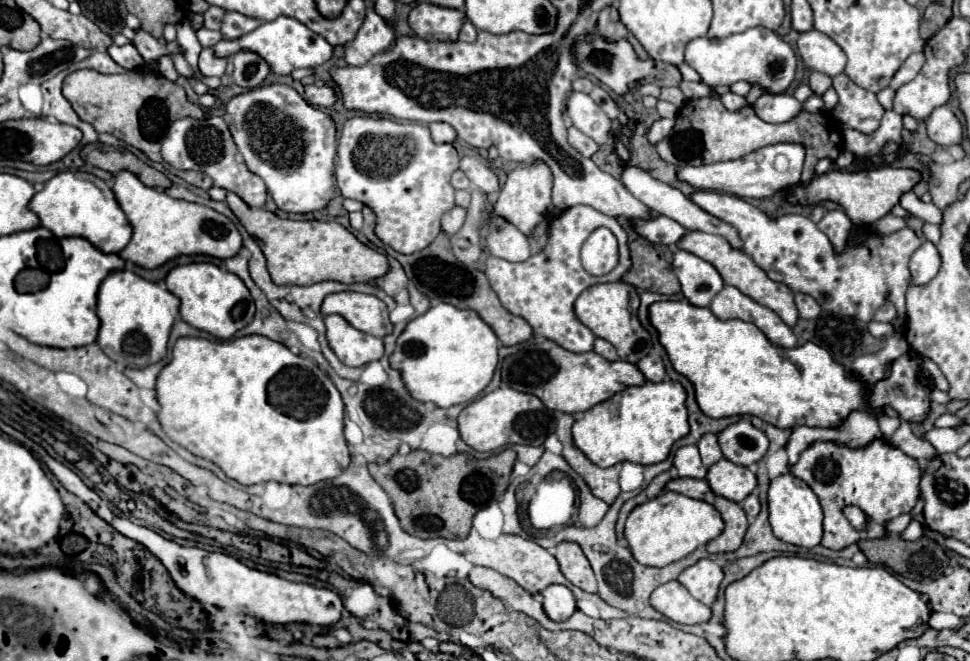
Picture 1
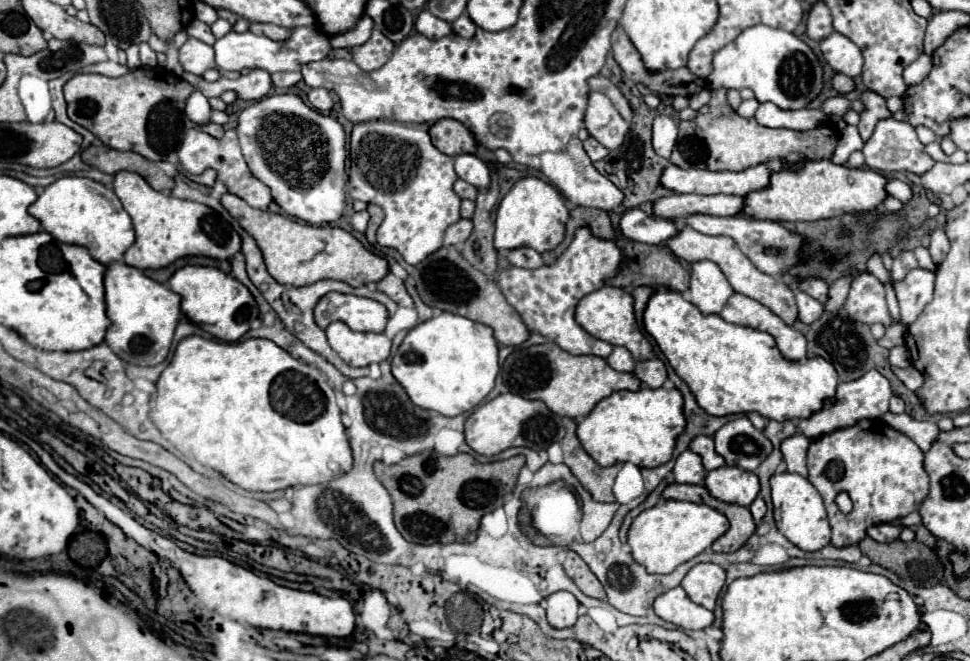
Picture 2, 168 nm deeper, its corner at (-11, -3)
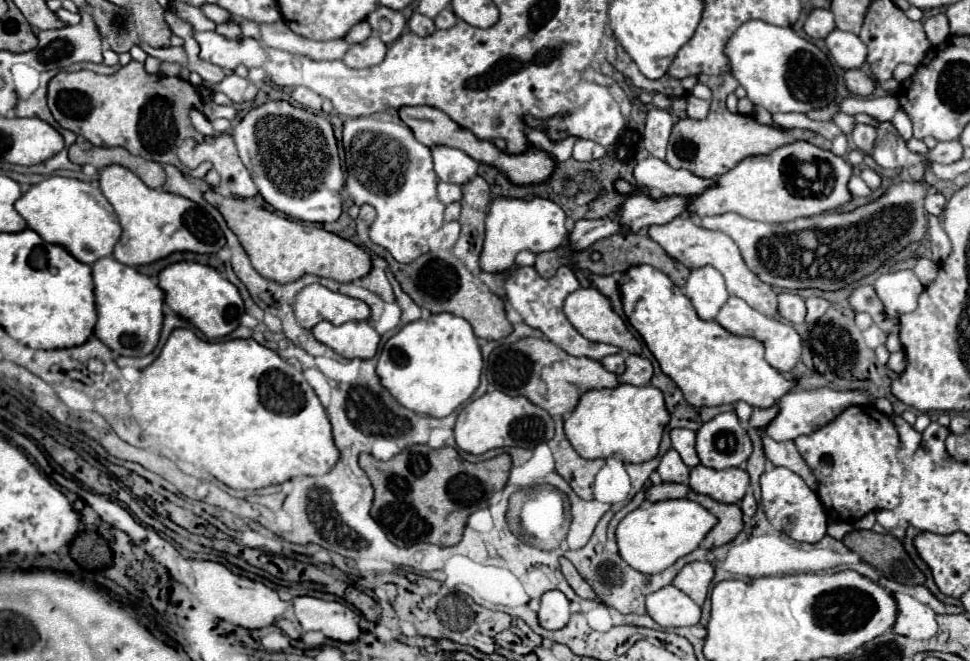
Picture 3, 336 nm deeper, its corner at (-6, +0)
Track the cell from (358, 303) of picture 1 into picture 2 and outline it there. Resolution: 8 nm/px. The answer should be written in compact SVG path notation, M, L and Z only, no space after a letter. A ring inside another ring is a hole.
M329 292L315 306L315 322L321 328L327 328L331 322L341 320L357 332L383 332L387 318L387 308L377 300L341 292Z

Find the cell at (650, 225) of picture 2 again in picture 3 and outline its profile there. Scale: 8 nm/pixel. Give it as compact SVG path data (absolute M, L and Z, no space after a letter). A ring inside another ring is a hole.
M592 219L592 221L576 221L574 229L568 233L568 247L572 251L584 251L588 249L594 241L602 239L602 237L610 237L614 233L620 231L618 221L612 219Z

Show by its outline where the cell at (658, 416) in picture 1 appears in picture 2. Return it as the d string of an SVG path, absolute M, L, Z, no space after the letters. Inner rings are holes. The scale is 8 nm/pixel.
M639 388L637 392L621 390L611 394L609 398L603 398L589 416L583 418L583 422L577 426L577 436L581 440L581 446L585 452L601 466L613 466L613 464L625 464L631 462L639 468L655 468L671 460L673 450L675 450L675 438L683 434L683 394L677 388Z

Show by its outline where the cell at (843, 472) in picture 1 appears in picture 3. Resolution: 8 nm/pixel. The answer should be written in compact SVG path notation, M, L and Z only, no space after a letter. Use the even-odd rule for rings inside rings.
M870 405L848 407L846 411L842 411L842 415L838 415L838 419L834 419L834 423L828 423L826 427L820 427L810 435L802 435L794 443L800 455L804 457L804 461L808 463L808 467L812 469L818 481L818 497L832 519L854 523L870 511L894 509L900 503L900 485L904 477L904 467L896 457L900 439L892 419L880 413L876 407Z

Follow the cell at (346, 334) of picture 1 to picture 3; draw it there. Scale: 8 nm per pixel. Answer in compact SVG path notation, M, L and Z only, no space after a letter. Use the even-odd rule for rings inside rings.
M322 321L312 327L312 335L346 359L372 359L380 343L380 335L368 321L348 321L338 327Z

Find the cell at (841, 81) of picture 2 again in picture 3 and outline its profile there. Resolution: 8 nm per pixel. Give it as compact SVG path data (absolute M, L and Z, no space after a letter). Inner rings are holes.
M852 69L852 71L846 71L844 73L844 83L846 87L856 93L856 95L862 95L862 97L868 97L874 93L876 89L876 81L872 77L868 77L864 71L860 69Z

